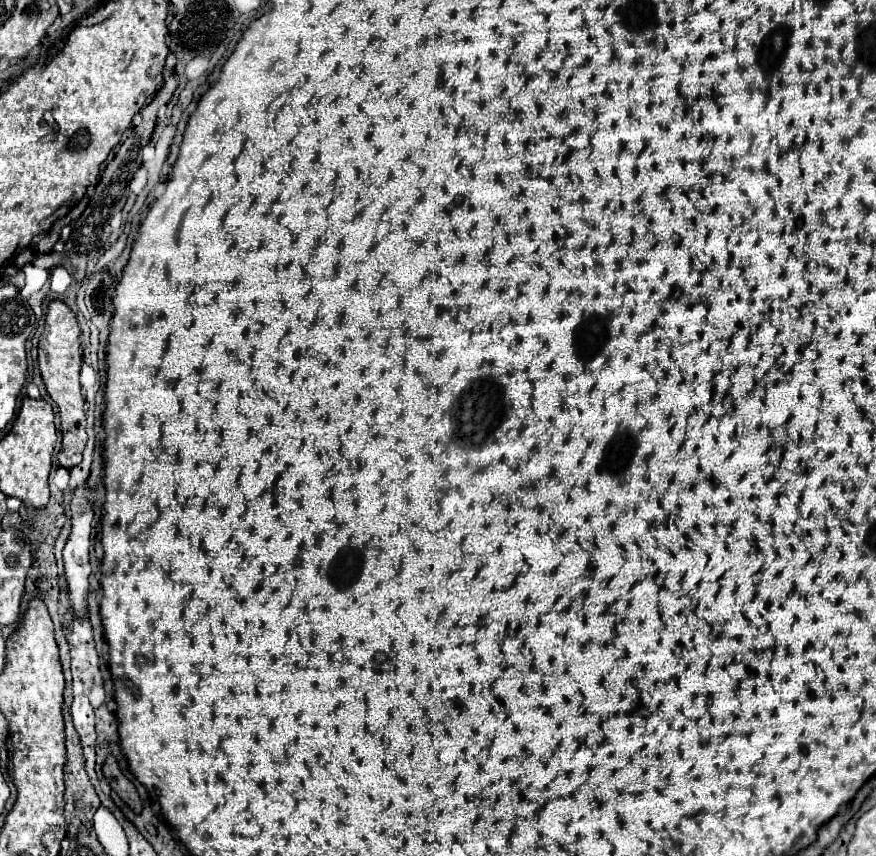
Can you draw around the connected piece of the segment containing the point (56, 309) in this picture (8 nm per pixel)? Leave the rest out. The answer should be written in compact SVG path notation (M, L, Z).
M53 300L47 310L45 330L39 338L39 368L41 368L43 382L47 386L47 392L55 400L61 416L63 442L59 452L59 464L63 468L73 468L81 462L81 454L87 442L87 434L85 434L87 404L81 398L81 388L79 388L79 370L81 370L79 334L81 334L81 328L77 324L77 314L65 302Z

